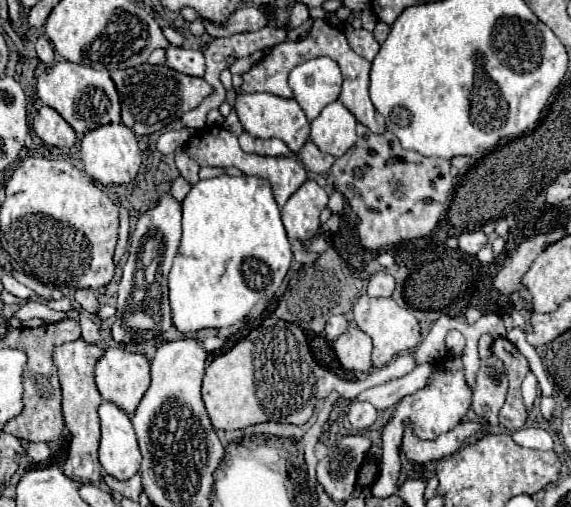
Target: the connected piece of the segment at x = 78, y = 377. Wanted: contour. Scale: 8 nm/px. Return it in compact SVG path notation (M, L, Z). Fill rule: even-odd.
M80 312L79 325L81 337L78 341L64 343L54 349L54 363L58 367L60 385L62 385L64 423L66 423L66 429L72 433L68 459L62 471L80 483L98 483L102 477L102 465L98 461L98 443L100 443L98 407L102 403L102 397L94 383L94 365L104 355L104 349L100 343L99 327L84 312Z

